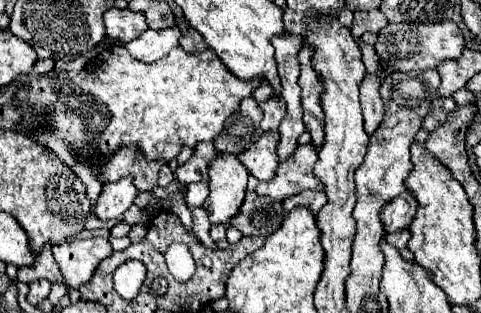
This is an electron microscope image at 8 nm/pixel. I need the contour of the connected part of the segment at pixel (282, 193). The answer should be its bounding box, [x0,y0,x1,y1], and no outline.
[255,144,325,202]

